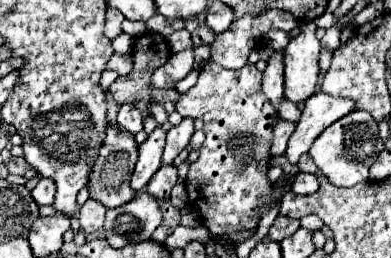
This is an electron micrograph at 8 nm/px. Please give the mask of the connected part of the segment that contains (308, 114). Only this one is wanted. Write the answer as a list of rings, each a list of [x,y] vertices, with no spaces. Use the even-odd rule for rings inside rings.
[[[322,91],[314,93],[306,103],[300,121],[296,123],[296,129],[288,141],[284,157],[296,165],[300,155],[308,153],[312,141],[336,119],[348,115],[354,111],[352,99],[340,99],[340,97],[328,97]]]

